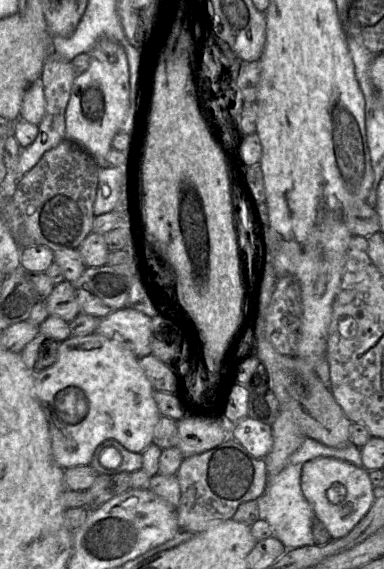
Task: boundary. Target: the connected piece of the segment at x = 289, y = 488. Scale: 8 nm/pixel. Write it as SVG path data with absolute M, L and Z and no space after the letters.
M305 438L301 446L289 458L286 466L275 476L269 476L265 492L257 498L260 519L267 521L273 537L279 539L286 549L294 549L314 544L312 525L314 512L301 490L301 472L303 465L318 457L335 458L363 467L361 448L352 443L342 447L329 447L314 439Z

